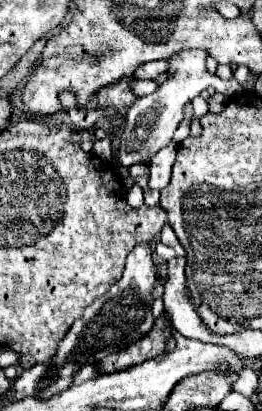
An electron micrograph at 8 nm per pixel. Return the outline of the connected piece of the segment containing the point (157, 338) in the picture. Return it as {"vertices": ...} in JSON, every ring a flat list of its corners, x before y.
{"vertices":[[161,314,151,332,145,334,141,340,137,340,135,344,131,344,129,348,121,350,121,352,115,352,111,356,105,356,101,362,99,362,99,370,103,374,113,374,113,372,121,372,121,370,127,370,131,366,137,366,145,360,151,360,159,354,165,352,165,342,171,338,171,326,169,326,169,316,167,314]]}

